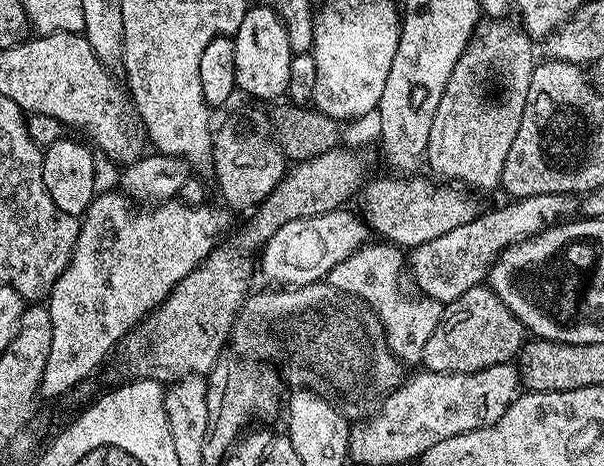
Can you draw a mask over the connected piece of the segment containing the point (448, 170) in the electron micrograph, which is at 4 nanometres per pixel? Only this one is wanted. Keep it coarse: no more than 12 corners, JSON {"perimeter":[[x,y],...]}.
{"perimeter":[[485,18],[451,70],[425,154],[496,189],[535,67],[520,23]]}

